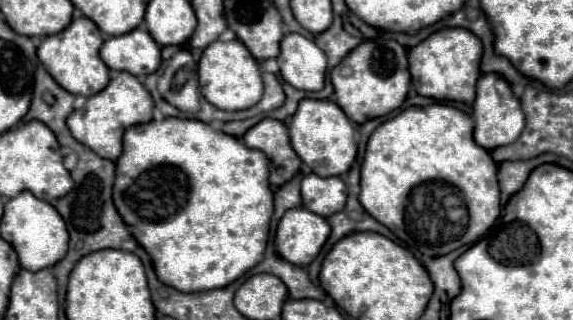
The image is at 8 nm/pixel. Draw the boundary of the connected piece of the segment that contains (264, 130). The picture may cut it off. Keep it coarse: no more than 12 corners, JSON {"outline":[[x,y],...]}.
{"outline":[[263,119],[243,141],[271,161],[269,183],[287,183],[301,167],[287,127]]}

